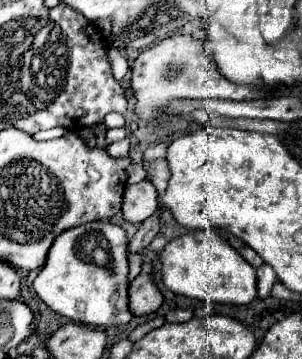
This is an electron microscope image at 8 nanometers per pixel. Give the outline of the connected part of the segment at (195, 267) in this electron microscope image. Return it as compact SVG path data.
M194 230L174 238L158 254L162 280L174 292L206 303L250 304L256 298L254 268L214 230Z

